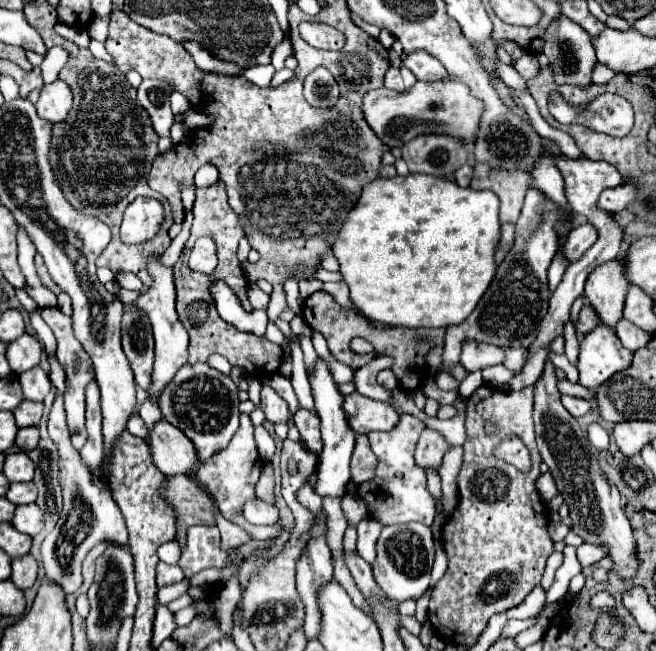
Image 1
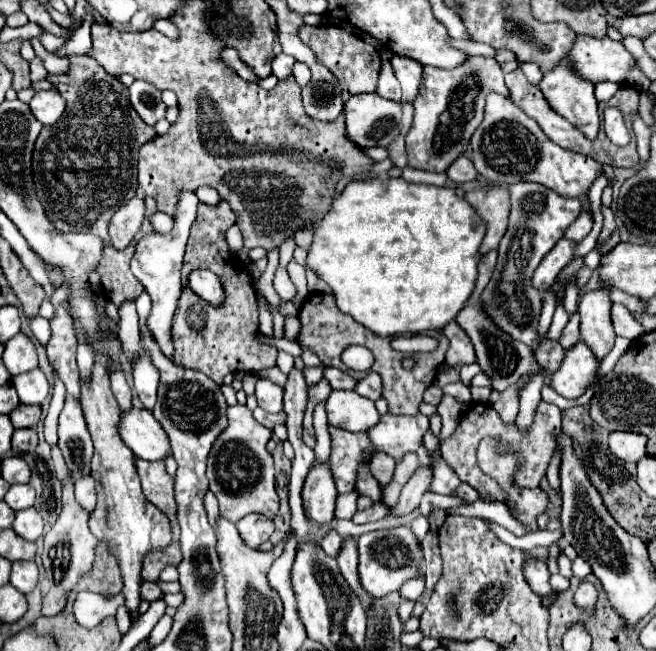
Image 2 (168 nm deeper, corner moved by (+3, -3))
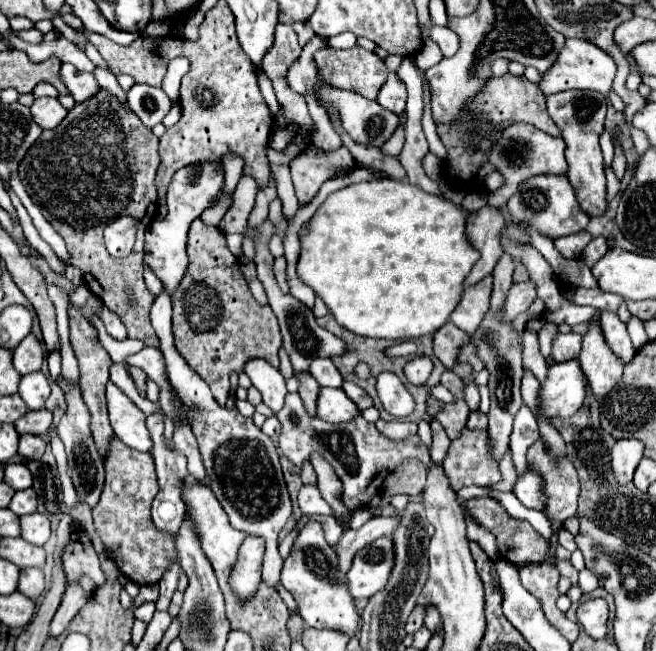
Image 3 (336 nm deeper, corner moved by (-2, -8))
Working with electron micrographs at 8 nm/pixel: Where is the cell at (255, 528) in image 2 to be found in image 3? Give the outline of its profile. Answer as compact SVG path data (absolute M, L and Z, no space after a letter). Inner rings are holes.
M247 534L241 548L239 548L239 560L233 568L233 574L229 578L229 584L233 592L247 600L257 592L257 586L261 582L261 564L265 556L265 540L253 534Z

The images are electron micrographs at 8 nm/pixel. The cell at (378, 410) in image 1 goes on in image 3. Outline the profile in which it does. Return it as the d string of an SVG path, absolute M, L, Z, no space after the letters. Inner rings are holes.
M321 388L319 400L317 400L317 418L323 418L331 424L345 424L353 422L361 410L353 400L341 390L341 388Z

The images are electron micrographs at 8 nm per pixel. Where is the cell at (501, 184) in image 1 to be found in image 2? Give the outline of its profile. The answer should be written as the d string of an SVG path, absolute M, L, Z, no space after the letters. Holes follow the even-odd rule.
M506 189L490 191L470 191L466 193L468 203L474 205L480 219L486 223L486 237L480 245L480 257L492 249L498 249L500 239L506 233L510 217L510 193Z

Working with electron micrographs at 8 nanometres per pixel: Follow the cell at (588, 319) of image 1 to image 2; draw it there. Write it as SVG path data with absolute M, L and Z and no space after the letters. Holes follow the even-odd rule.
M578 313L570 315L570 321L568 321L568 325L562 329L562 335L560 335L560 339L558 339L564 349L570 349L572 345L576 345L576 343L580 341L578 325L580 325L580 315L578 315Z

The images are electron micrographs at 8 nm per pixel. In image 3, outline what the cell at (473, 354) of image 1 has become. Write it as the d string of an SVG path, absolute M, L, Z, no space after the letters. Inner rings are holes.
M447 322L445 326L441 326L441 330L437 330L437 334L433 334L433 348L435 348L435 356L451 370L457 362L457 356L461 352L461 348L465 348L469 344L469 338L463 330L459 330L457 326L453 326L451 322Z

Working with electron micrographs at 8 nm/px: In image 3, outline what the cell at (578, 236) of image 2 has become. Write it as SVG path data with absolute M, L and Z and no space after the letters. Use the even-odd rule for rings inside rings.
M577 232L577 234L569 234L563 238L557 238L555 248L565 256L565 258L579 258L581 252L585 250L585 246L591 242L591 234L589 232Z

